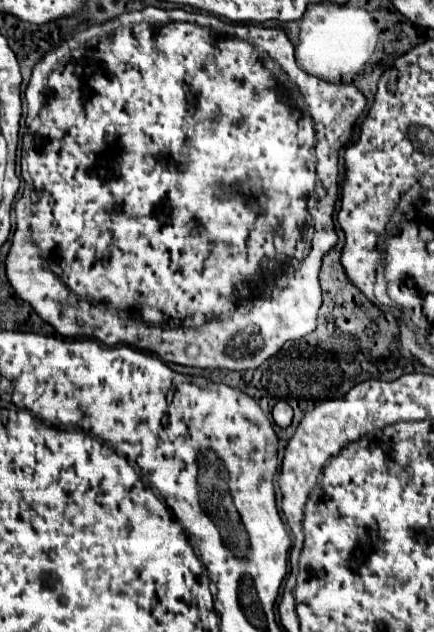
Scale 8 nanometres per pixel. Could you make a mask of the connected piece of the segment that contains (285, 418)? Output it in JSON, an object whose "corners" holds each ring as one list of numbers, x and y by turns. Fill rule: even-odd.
{"corners":[[280,400,280,402,274,406,274,410,272,410,272,418,274,418,274,422,276,422,280,428,290,426,290,422,292,422,292,406,290,406,286,400]]}

